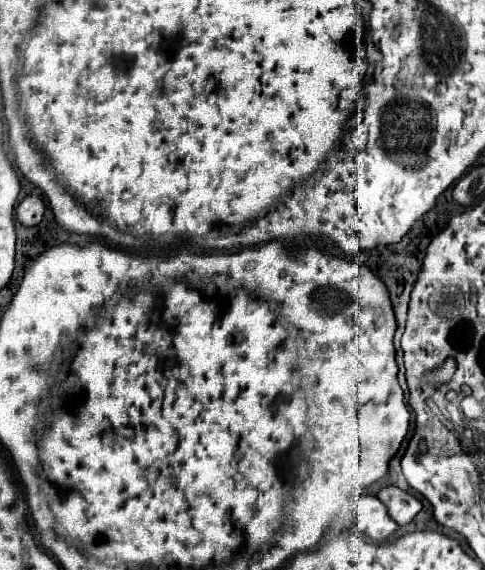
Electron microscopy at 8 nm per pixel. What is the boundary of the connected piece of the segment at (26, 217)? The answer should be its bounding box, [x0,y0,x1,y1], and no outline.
[16,195,46,227]

